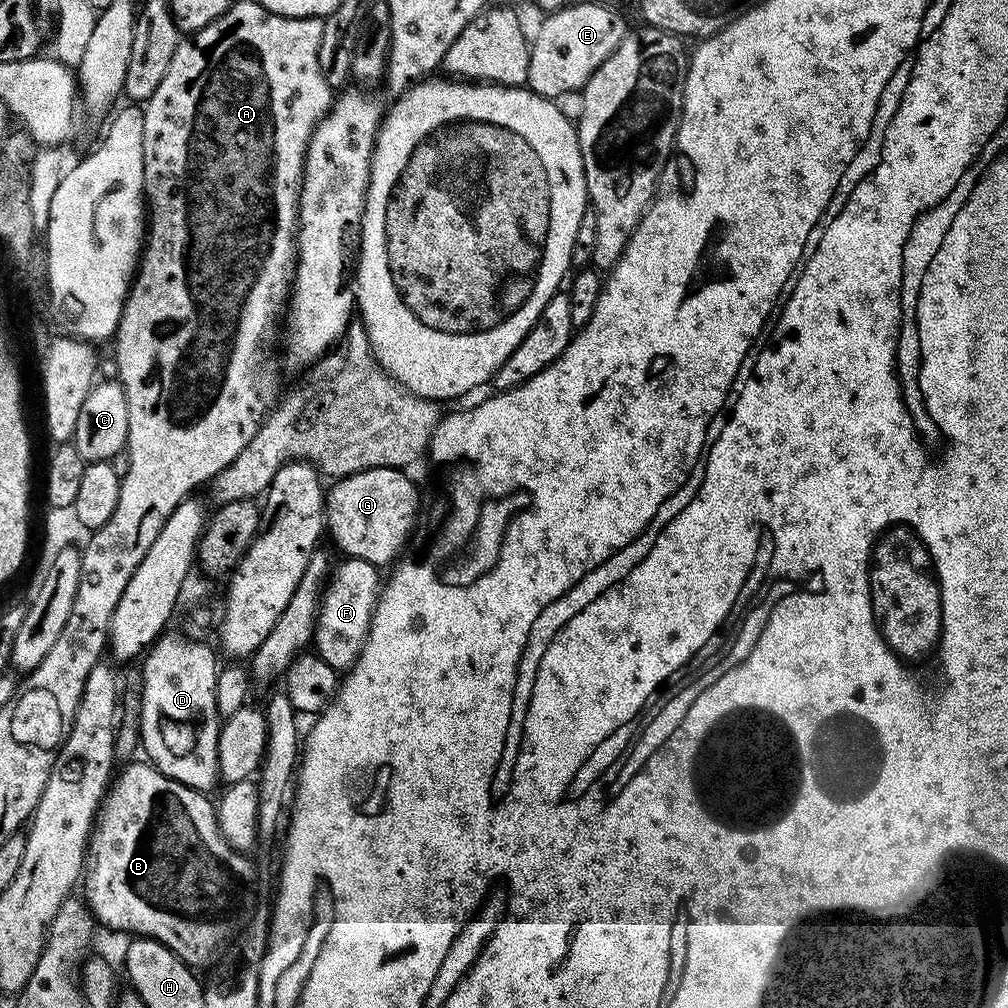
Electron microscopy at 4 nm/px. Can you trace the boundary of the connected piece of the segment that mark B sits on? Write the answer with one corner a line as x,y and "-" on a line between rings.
125,763
121,767
124,769
121,772
119,769
115,773
110,787
105,791
103,800
100,801
100,808
96,811
96,818
92,825
92,834
88,838
86,871
82,876
82,888
84,884
82,896
92,911
93,917
99,923
101,920
106,927
113,928
116,932
136,932
132,934
140,938
157,940
159,944
166,945
179,960
183,960
193,969
200,970
203,964
211,965
217,953
241,931
246,920
246,913
257,903
256,879
258,879
258,873
256,866
245,853
236,851
226,842
216,821
216,804
208,801
209,797
205,793
188,788
182,782
174,782
168,776
163,776
158,769
152,767
151,763
136,763

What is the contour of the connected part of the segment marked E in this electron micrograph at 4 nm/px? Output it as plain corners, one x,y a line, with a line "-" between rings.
573,2
555,12
547,13
536,37
533,35
530,40
527,87
539,96
549,98
561,98
567,92
579,93
594,70
598,70
598,66
602,66
602,62
606,62
606,58
610,58
613,50
624,40
624,18
621,13
598,2

